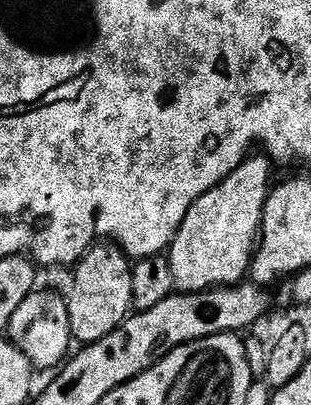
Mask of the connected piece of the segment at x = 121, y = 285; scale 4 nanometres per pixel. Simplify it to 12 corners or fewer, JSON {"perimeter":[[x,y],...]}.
{"perimeter":[[94,244],[67,292],[74,342],[114,336],[134,308],[130,258]]}

